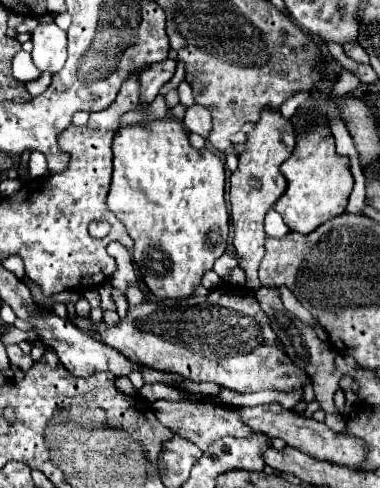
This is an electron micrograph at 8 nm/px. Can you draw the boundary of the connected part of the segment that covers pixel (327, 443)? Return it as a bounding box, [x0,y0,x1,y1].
[236,405,364,469]

